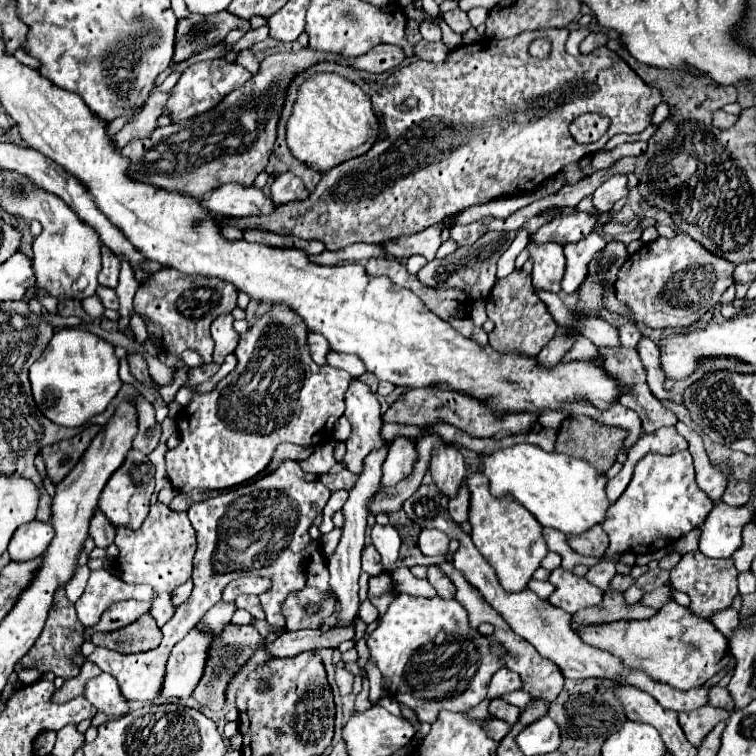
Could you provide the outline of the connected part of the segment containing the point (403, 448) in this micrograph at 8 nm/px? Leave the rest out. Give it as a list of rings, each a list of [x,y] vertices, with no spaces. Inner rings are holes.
[[[394,436],[388,448],[388,456],[384,460],[382,486],[396,486],[396,482],[404,480],[412,472],[416,458],[416,440],[406,436]]]

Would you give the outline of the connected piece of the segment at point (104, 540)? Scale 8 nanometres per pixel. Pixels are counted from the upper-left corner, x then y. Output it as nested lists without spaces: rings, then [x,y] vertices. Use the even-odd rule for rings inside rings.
[[[96,510],[92,522],[90,522],[90,536],[94,540],[94,544],[98,548],[108,548],[114,542],[114,532],[116,528],[112,524],[108,524],[106,516],[100,514],[100,510]]]

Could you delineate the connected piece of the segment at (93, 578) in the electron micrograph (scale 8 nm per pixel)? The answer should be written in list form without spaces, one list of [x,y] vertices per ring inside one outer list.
[[[106,568],[94,570],[90,574],[84,594],[76,602],[77,616],[86,628],[96,626],[102,612],[110,604],[120,602],[120,600],[130,600],[130,598],[150,602],[150,586],[128,584],[128,582],[112,576]]]

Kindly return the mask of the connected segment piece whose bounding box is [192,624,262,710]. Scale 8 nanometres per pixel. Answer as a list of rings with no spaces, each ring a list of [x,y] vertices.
[[[228,624],[224,628],[222,638],[216,640],[216,648],[210,650],[208,654],[208,664],[206,664],[206,672],[200,680],[200,684],[196,686],[196,690],[192,692],[192,696],[200,702],[200,706],[206,706],[210,710],[222,710],[224,708],[224,690],[228,686],[228,682],[232,680],[232,676],[244,666],[244,662],[252,656],[252,652],[256,650],[256,646],[262,642],[262,636],[258,634],[258,630],[254,626],[236,626],[236,624]]]

